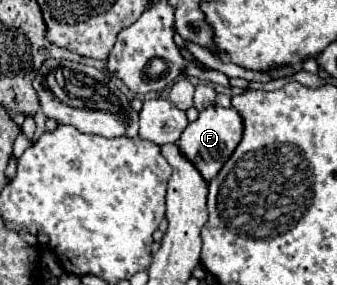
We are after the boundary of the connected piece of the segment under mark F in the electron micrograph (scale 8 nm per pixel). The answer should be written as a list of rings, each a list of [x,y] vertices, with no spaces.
[[[209,106],[207,110],[203,110],[199,114],[199,118],[195,122],[191,122],[183,130],[177,144],[183,150],[183,154],[187,154],[187,158],[191,158],[191,162],[195,162],[197,170],[209,182],[211,178],[215,178],[219,174],[219,170],[227,162],[227,158],[235,152],[237,144],[241,142],[241,136],[243,136],[243,118],[235,108]]]

